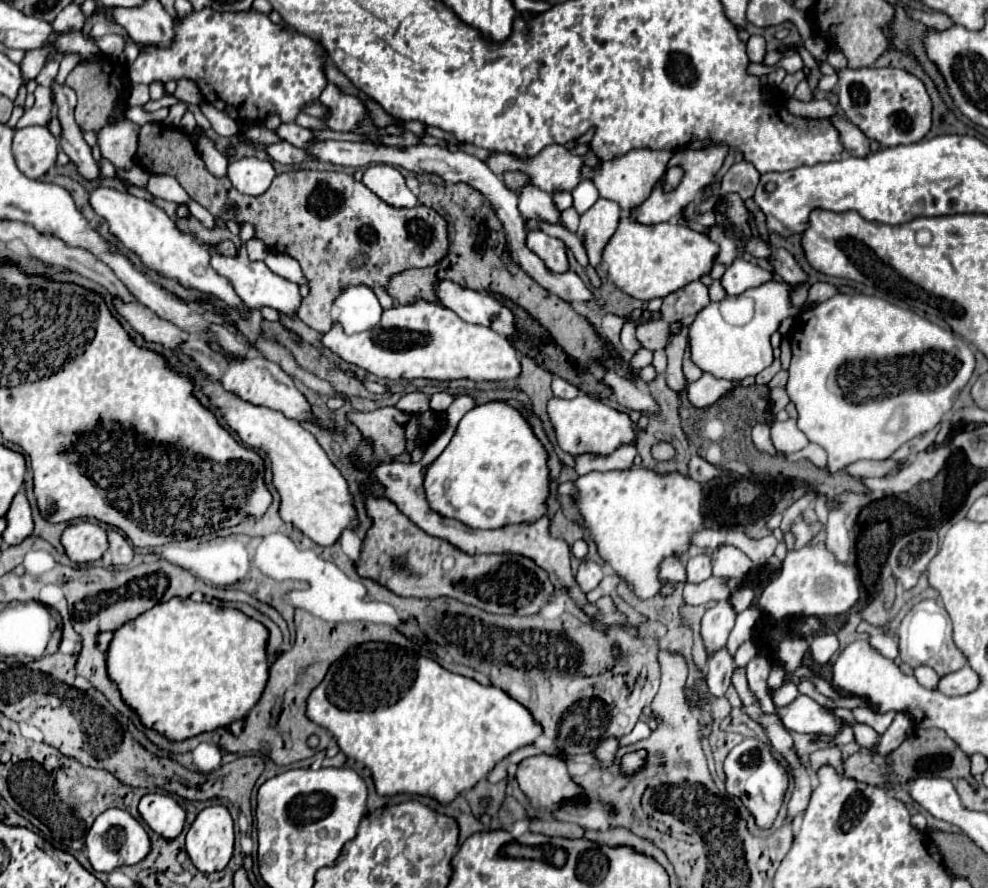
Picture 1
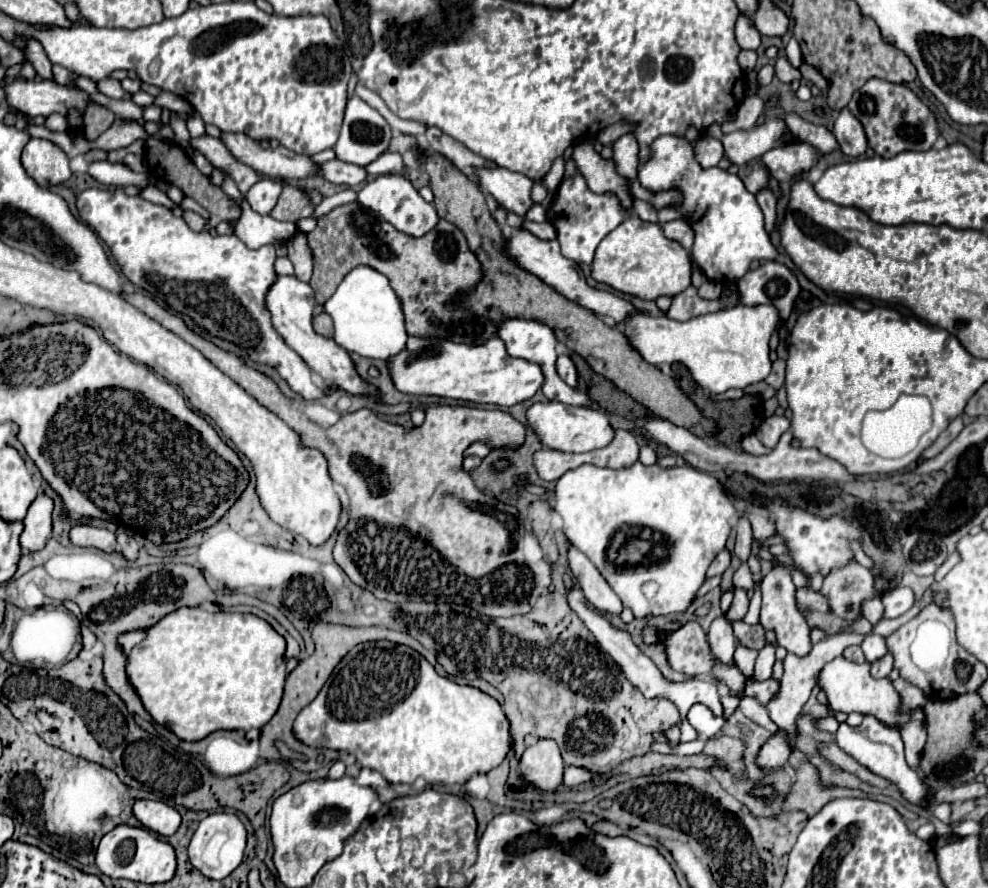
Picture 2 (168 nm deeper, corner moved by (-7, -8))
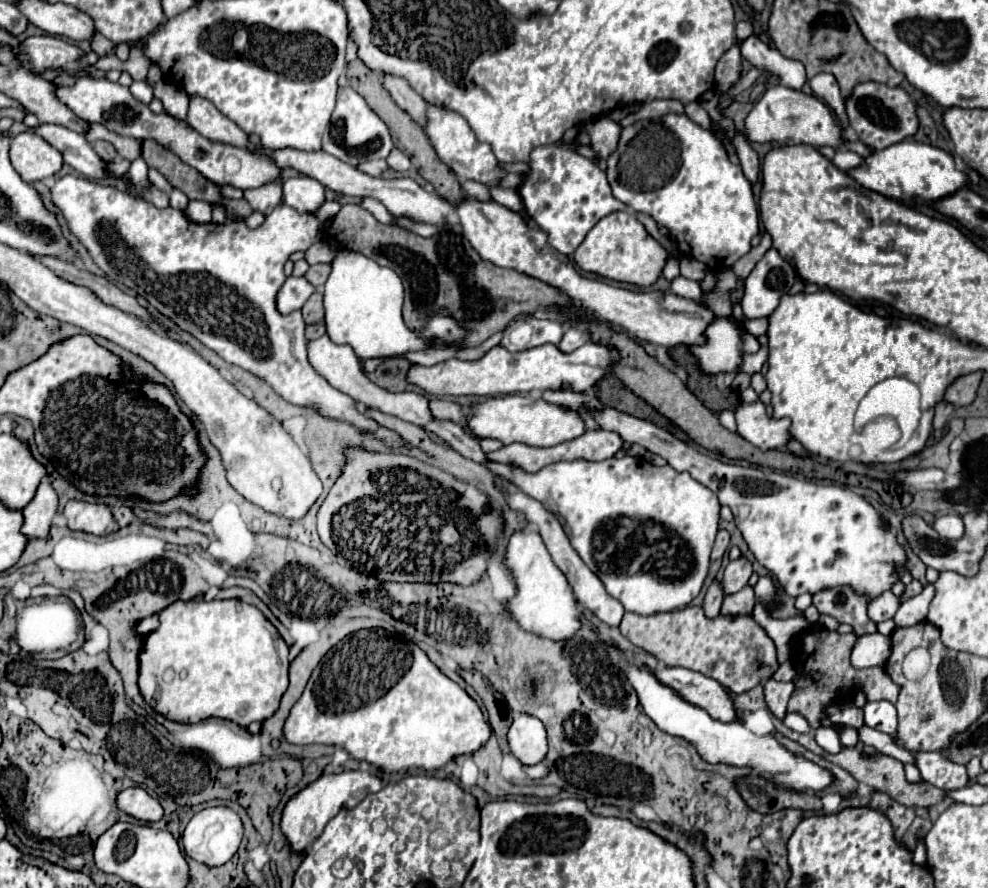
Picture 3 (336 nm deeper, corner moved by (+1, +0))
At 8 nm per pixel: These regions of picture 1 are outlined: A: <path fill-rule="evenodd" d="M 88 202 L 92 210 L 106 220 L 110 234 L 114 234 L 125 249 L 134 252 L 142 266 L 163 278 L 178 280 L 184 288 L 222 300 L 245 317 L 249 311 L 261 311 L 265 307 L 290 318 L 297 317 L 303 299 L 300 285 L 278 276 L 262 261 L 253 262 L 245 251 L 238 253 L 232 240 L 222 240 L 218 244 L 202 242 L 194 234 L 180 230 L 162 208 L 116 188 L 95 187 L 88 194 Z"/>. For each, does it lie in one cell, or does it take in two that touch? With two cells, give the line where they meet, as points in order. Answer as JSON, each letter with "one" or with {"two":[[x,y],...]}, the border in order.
{"A":{"two":[[239,254],[229,257],[213,250],[209,263],[233,285],[248,311]]}}

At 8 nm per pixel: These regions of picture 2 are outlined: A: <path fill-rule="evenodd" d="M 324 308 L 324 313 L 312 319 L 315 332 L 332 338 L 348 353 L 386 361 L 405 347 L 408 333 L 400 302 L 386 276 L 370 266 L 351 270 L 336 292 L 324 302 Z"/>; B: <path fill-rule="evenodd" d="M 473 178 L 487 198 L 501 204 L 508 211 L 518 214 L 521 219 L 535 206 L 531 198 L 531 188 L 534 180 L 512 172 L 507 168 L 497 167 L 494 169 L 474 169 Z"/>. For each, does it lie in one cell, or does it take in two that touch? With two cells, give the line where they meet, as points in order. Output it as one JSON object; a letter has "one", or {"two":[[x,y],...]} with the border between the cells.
{"A":{"two":[[324,313],[332,319],[333,338]]},"B":"one"}

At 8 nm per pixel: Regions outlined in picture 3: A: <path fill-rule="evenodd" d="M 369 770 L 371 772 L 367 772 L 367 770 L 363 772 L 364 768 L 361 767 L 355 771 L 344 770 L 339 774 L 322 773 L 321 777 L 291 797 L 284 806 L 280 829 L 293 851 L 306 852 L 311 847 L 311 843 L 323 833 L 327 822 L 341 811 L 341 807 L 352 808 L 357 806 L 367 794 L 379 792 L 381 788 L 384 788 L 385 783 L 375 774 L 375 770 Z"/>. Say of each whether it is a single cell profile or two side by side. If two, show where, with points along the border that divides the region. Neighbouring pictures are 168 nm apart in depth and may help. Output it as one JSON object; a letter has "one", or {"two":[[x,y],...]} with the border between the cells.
{"A":"one"}

